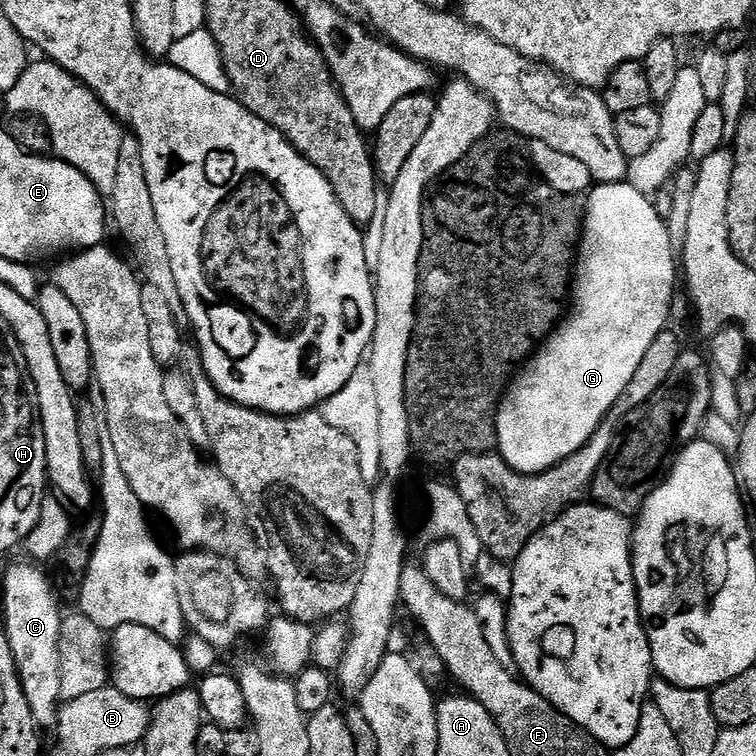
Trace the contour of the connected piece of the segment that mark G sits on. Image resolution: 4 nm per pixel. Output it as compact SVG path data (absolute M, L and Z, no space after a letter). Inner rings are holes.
M621 182L618 184L597 183L586 196L586 215L584 218L584 231L580 238L578 249L578 263L574 268L574 287L570 292L570 311L563 317L562 323L553 331L552 335L536 349L531 360L519 369L518 379L508 385L500 401L500 408L496 411L496 443L499 455L504 457L507 464L515 472L535 474L553 468L559 460L565 460L574 454L594 434L594 430L603 422L609 410L618 402L620 395L626 390L630 378L638 366L642 366L642 358L646 358L646 350L650 350L650 342L658 338L658 334L665 331L668 320L668 311L672 308L672 295L676 292L676 274L678 278L678 256L672 251L668 237L668 225L663 215L656 213L656 208L651 204L649 197L639 192L633 184Z

